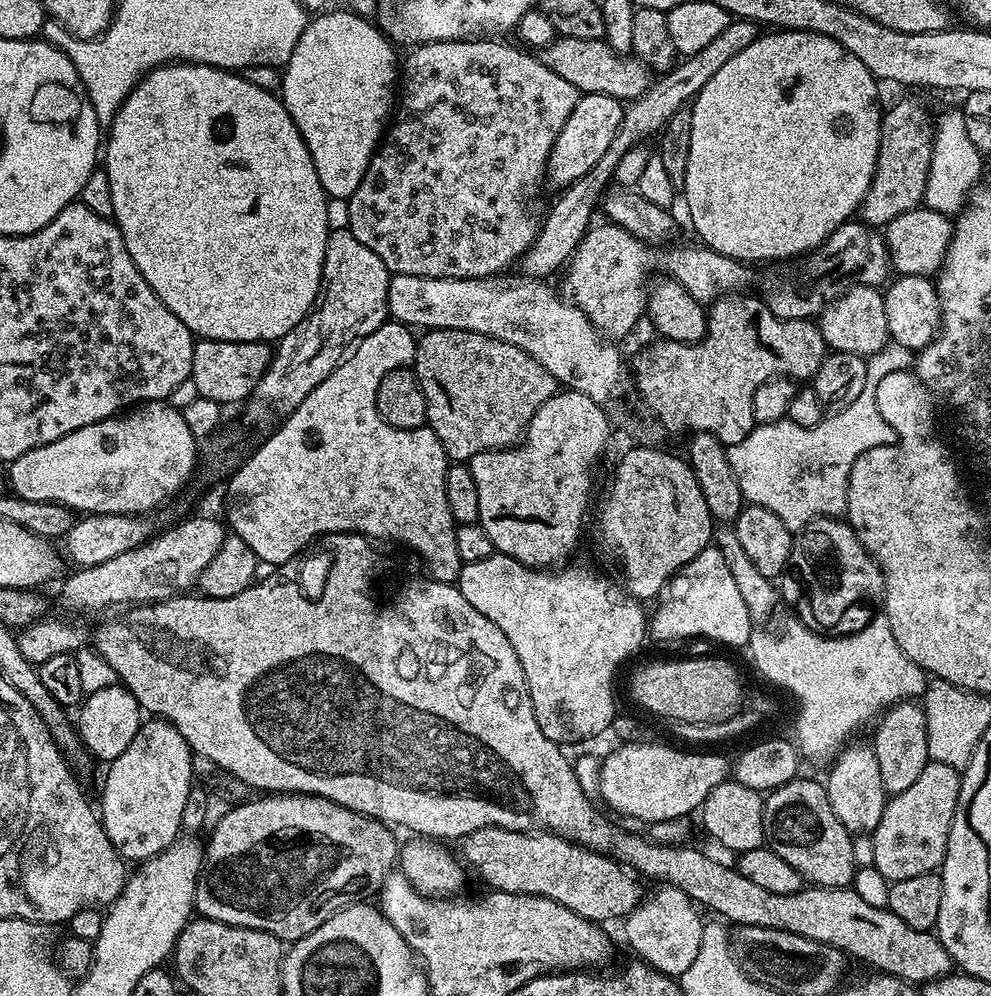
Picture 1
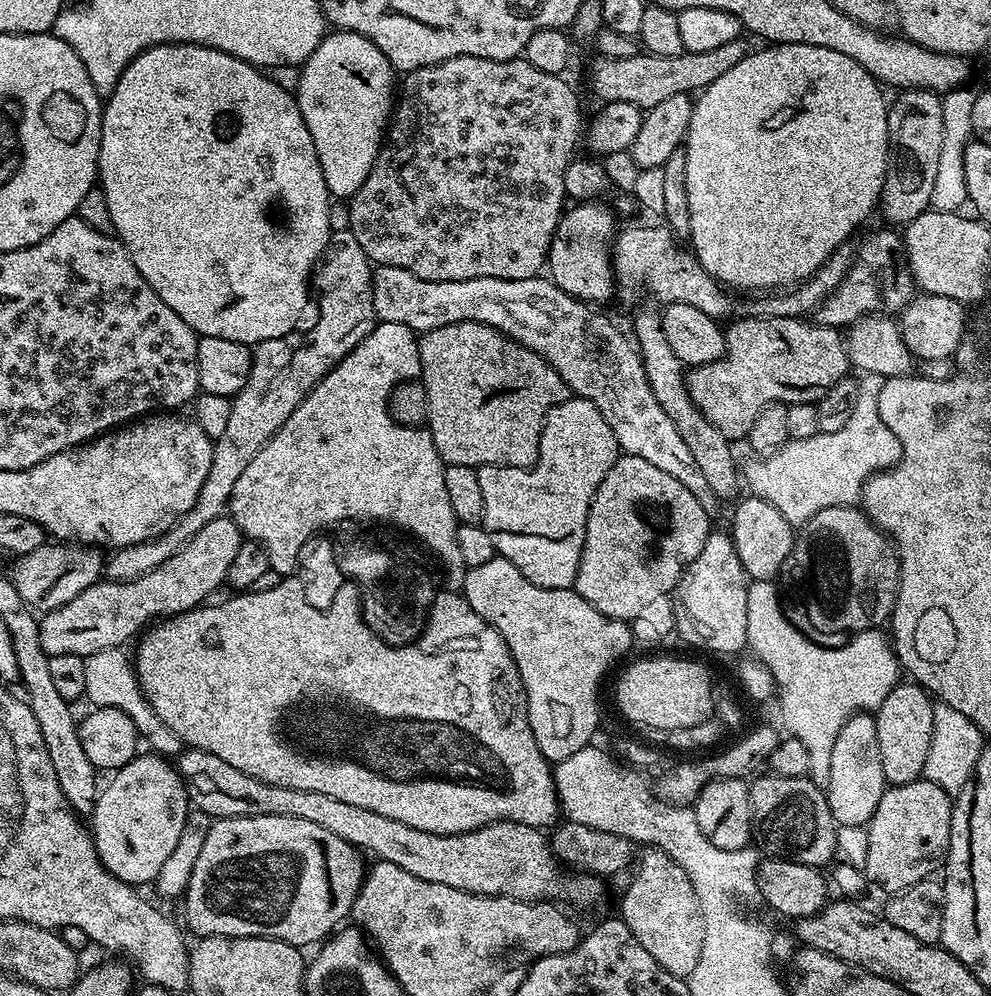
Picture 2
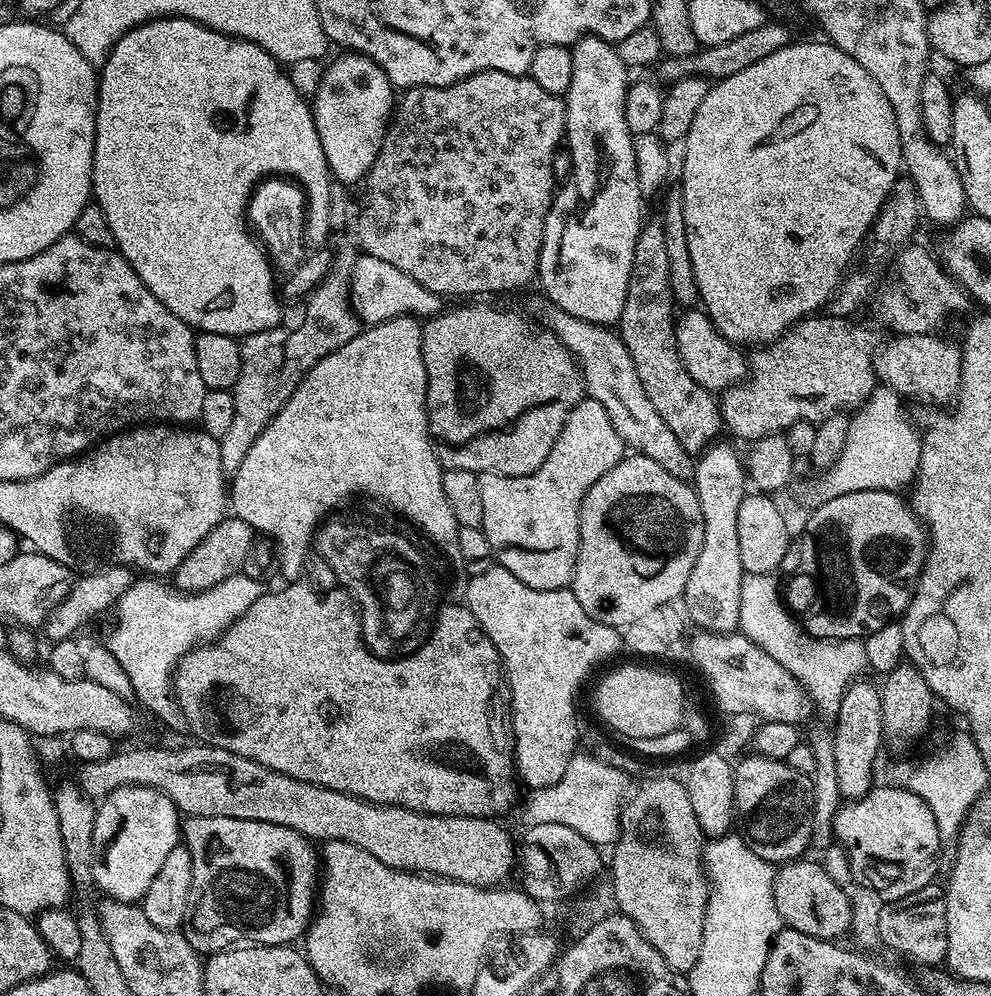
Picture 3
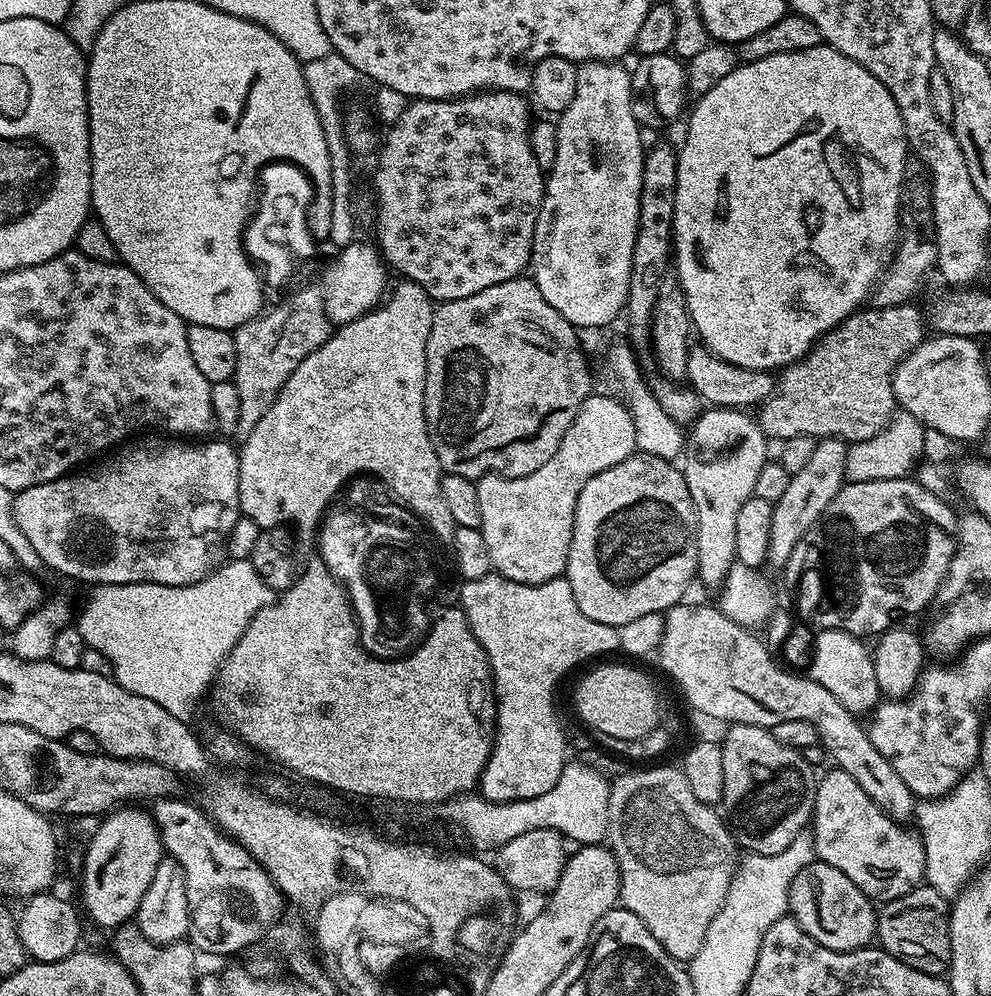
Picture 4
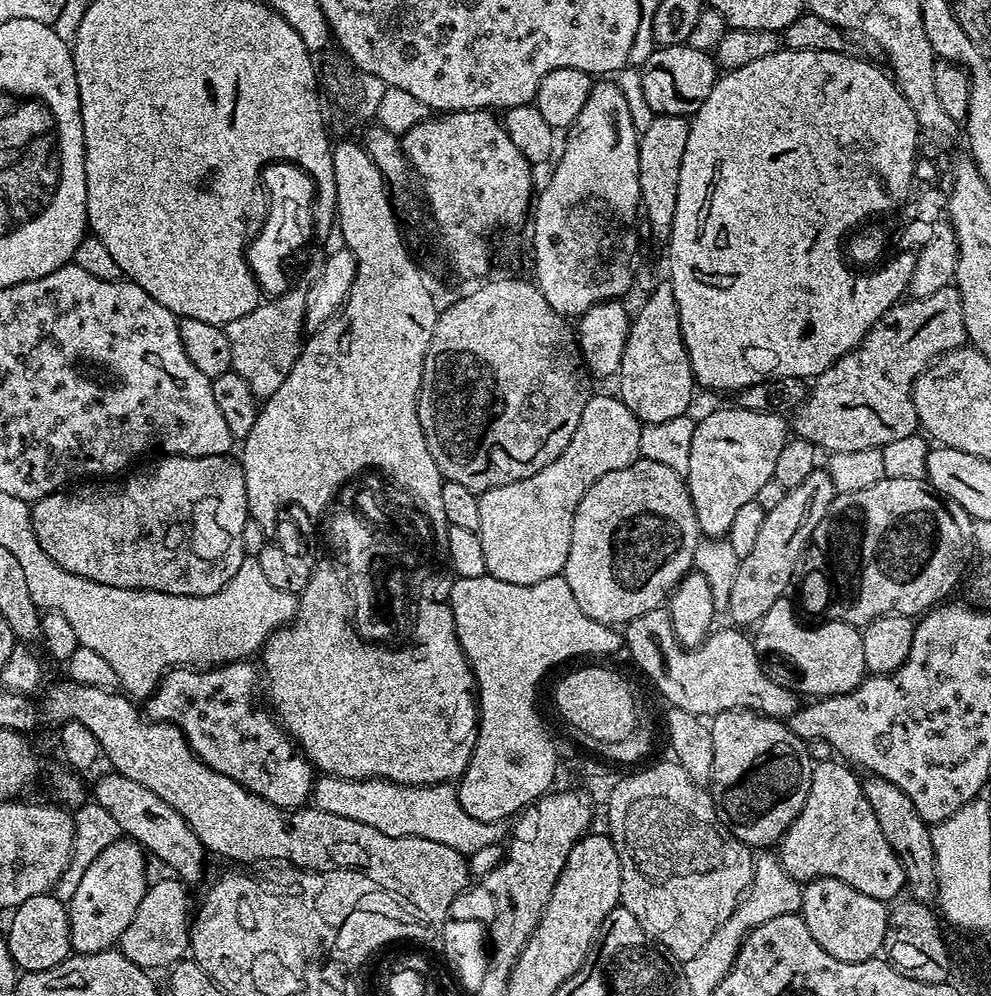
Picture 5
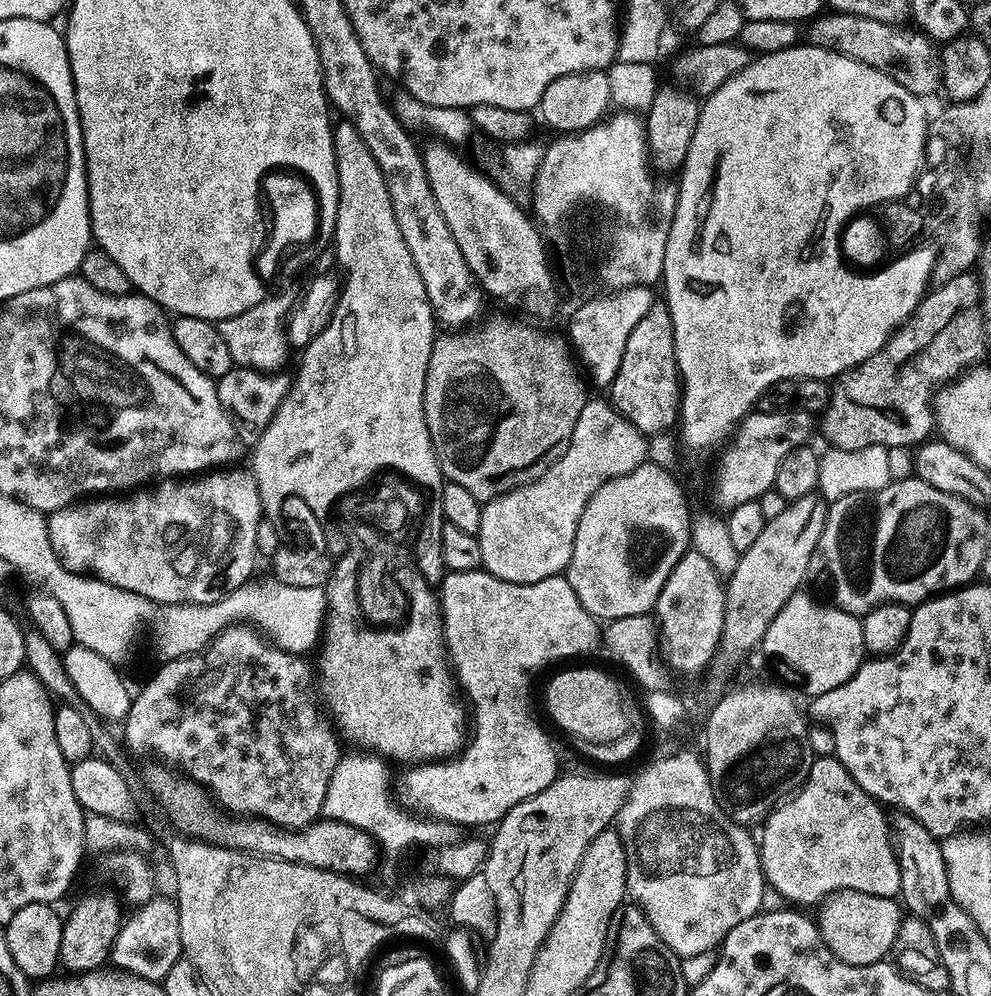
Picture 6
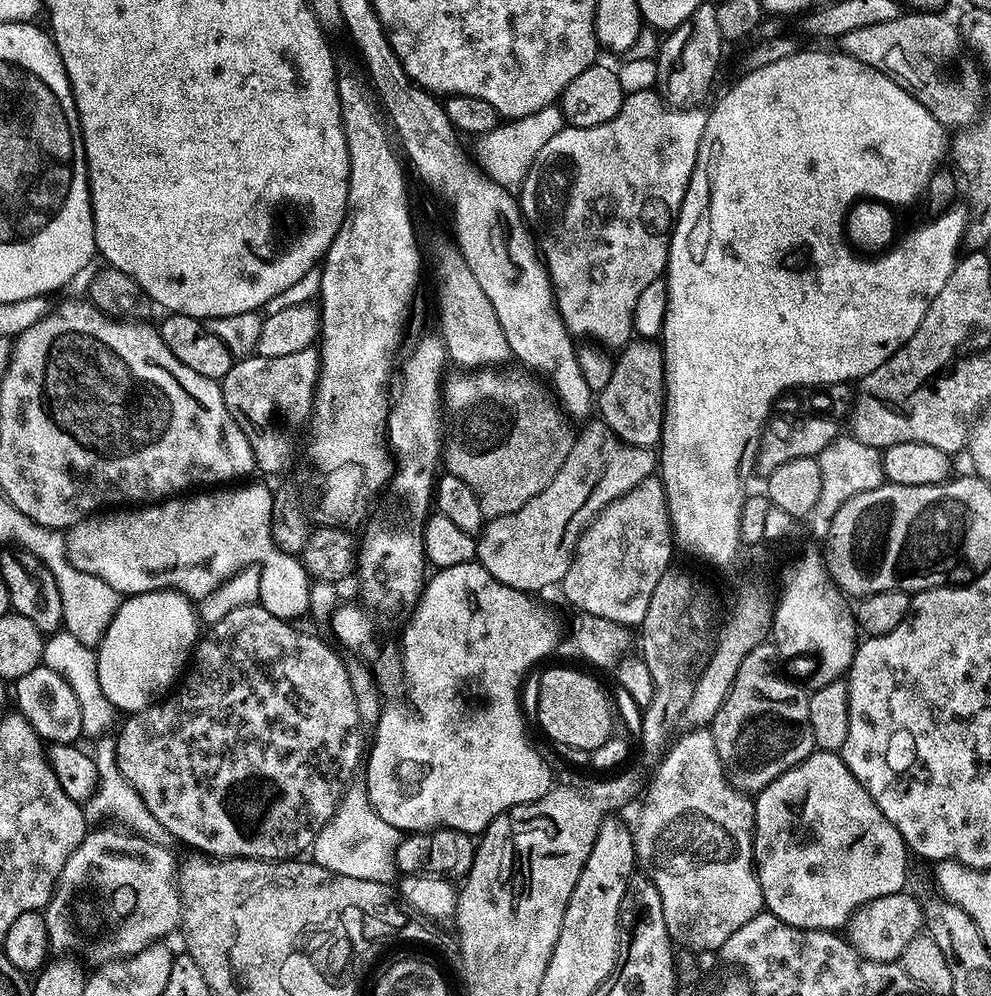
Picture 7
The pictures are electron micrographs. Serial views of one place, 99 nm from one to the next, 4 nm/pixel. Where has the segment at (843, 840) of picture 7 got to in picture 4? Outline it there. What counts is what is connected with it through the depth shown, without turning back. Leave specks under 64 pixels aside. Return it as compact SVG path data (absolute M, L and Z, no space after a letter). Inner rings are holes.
M833 767L831 771L825 771L825 776L819 777L816 801L812 807L810 831L816 847L816 860L842 870L842 874L846 874L846 878L850 878L850 882L854 882L854 886L858 886L858 890L862 890L873 902L902 898L921 887L924 880L924 844L919 835L915 831L907 832L903 823L890 819L872 801L870 794L866 794L866 790L862 790L862 786L850 778L850 774L838 767Z

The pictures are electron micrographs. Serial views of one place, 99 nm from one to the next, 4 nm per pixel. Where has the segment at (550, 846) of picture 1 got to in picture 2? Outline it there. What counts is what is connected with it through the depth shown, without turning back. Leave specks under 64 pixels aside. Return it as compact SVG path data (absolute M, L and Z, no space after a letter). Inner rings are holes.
M188 748L181 752L178 771L188 792L189 805L197 812L205 812L213 818L266 814L306 818L306 822L324 826L348 844L356 845L357 849L373 852L377 861L390 862L414 874L414 878L422 878L431 884L454 886L454 890L479 892L482 896L505 896L529 902L569 900L572 904L596 904L604 896L605 881L601 877L591 874L571 876L571 871L563 872L545 833L525 824L500 820L472 832L449 836L430 834L329 796L267 784L230 766L230 762L222 762L218 754L210 754L201 748Z

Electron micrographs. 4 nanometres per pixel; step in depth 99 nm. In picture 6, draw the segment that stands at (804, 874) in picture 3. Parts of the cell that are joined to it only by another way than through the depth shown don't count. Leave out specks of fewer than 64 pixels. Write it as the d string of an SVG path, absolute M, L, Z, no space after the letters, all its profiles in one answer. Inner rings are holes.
M842 890L825 896L819 905L818 927L826 946L847 964L879 964L896 947L902 908L891 896Z

